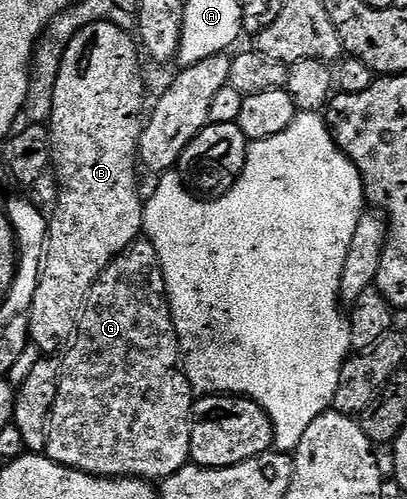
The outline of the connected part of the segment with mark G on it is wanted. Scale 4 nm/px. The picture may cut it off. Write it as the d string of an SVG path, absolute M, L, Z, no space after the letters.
M147 238L135 240L120 256L116 256L102 270L102 274L94 282L84 303L80 317L80 327L76 329L75 337L63 353L63 368L60 385L57 388L57 400L54 402L52 416L48 424L48 446L46 454L54 462L65 464L67 468L77 468L95 476L139 476L149 482L163 481L164 477L172 476L179 468L189 463L192 451L192 409L194 407L194 389L188 381L188 373L182 367L182 353L179 349L180 339L172 321L172 311L168 305L168 291L162 274L162 266L158 258L158 250Z

